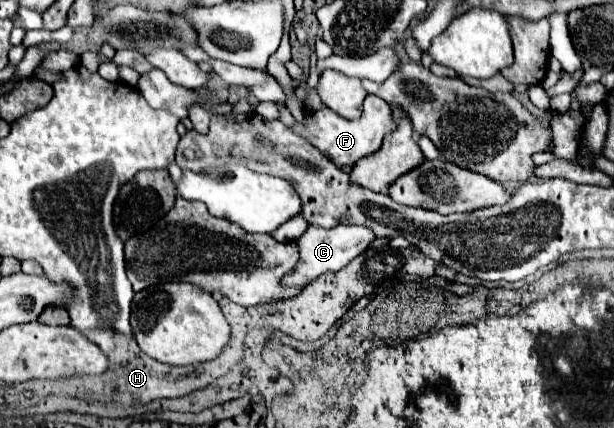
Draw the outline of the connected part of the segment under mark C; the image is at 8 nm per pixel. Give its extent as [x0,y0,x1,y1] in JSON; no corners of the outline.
[282,225,372,287]

